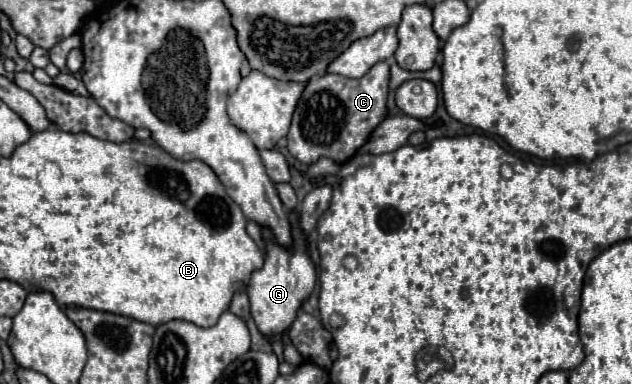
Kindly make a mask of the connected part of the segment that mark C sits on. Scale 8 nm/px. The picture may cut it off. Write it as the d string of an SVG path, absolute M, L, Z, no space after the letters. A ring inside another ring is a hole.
M374 64L362 78L352 80L340 74L326 74L312 78L296 106L292 126L288 132L288 150L304 164L312 164L320 156L332 156L338 162L348 160L362 142L366 142L368 132L382 122L386 116L390 64Z

